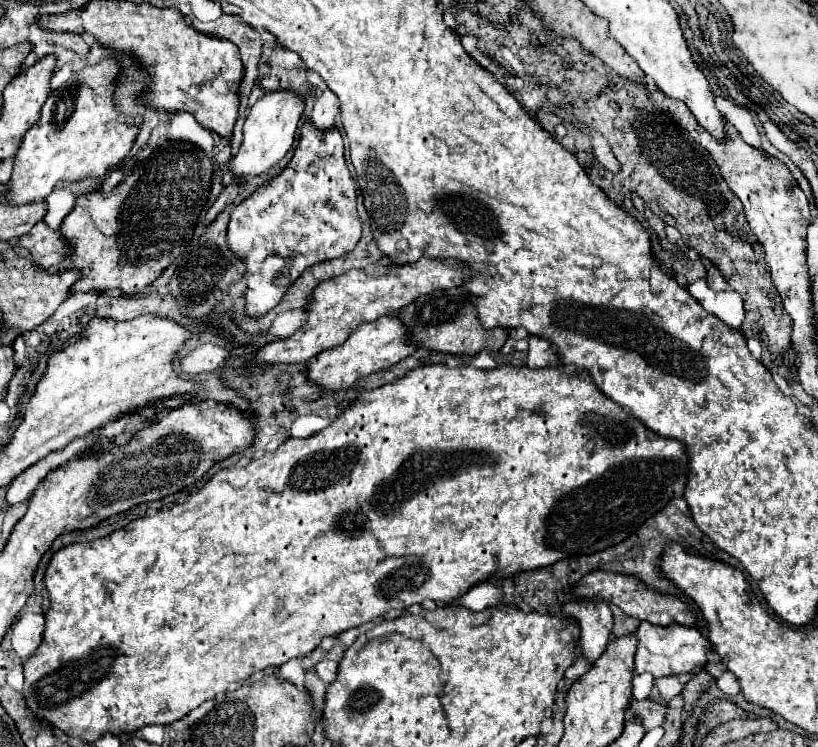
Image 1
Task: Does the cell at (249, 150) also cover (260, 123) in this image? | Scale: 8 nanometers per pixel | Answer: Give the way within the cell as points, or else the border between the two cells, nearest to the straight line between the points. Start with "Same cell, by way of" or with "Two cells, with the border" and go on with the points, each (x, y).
Same cell, by way of (253, 137)

